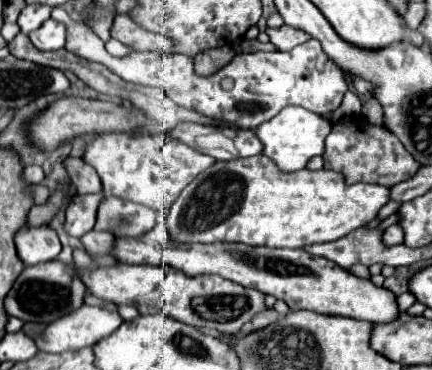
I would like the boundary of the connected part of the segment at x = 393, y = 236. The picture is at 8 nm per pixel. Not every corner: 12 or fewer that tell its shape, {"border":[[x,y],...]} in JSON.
{"border":[[391,225],[383,233],[387,247],[403,243],[403,231]]}

